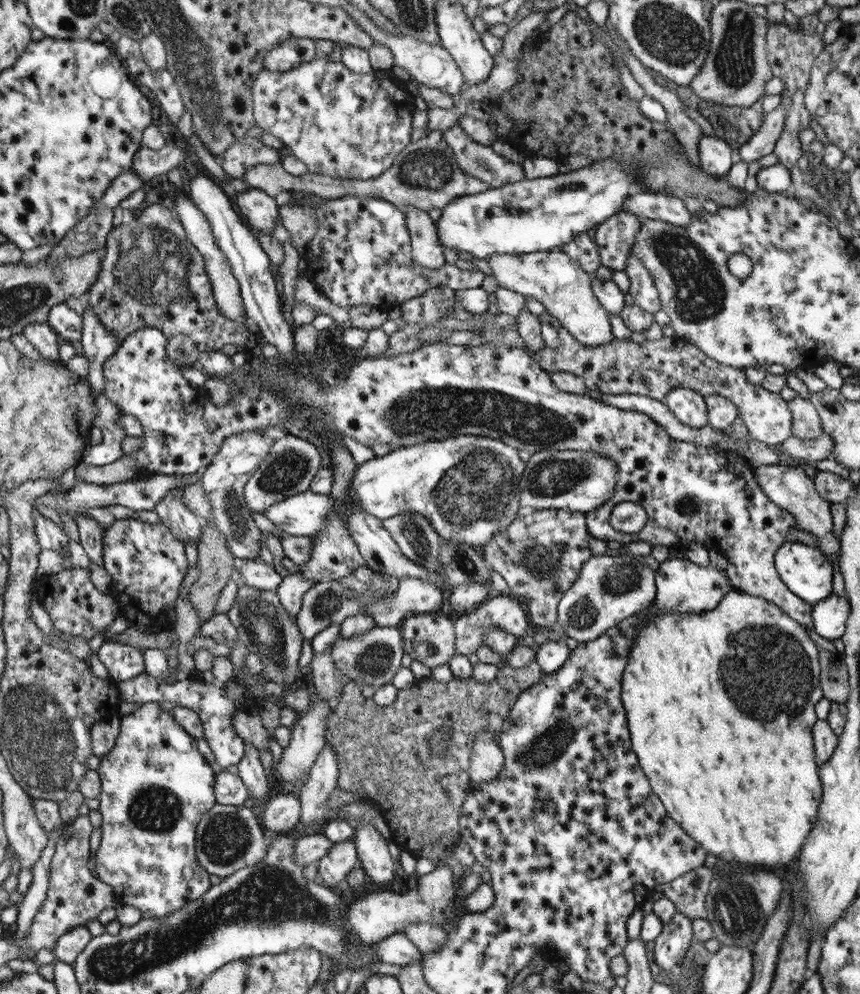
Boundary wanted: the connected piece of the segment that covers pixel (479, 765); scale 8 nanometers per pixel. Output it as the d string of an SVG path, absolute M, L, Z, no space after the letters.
M483 730L477 734L473 742L473 752L468 768L473 783L488 783L498 777L505 763L503 750L496 744L491 730Z

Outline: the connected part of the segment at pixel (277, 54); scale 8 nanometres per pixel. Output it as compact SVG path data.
M293 38L281 43L265 56L265 68L268 71L286 72L303 62L315 60L316 45L313 38Z

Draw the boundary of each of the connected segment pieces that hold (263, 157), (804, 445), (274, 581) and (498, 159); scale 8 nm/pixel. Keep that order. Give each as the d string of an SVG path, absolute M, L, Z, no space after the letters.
M246 136L236 141L222 157L218 157L217 163L230 178L242 179L246 169L258 164L278 165L281 160L279 149L266 146L256 137Z
M825 433L816 440L800 440L800 438L789 437L784 443L774 446L774 452L781 449L784 454L802 460L819 461L828 459L835 447L834 439Z
M244 559L237 563L236 571L238 576L235 575L233 583L239 586L248 585L254 588L259 588L265 591L275 591L281 583L280 574L274 569L273 565L266 564L264 561L257 559Z
M459 123L443 132L444 140L454 153L459 168L469 176L480 178L489 189L498 189L525 179L524 166L496 154L492 146L473 141Z

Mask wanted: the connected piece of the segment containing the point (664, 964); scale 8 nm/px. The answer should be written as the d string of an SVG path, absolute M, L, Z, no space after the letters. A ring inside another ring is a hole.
M678 912L670 922L664 924L662 932L654 940L654 960L664 972L676 971L679 961L687 953L688 947L694 941L692 920Z

